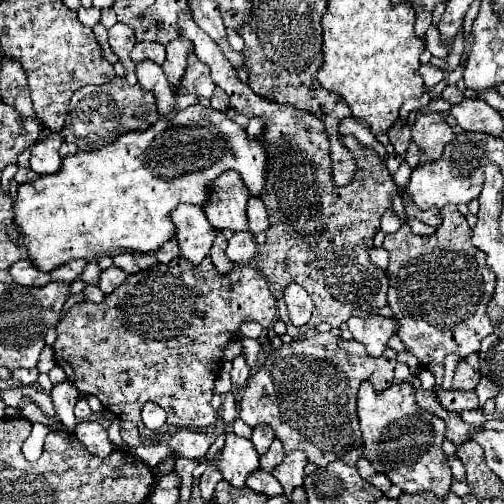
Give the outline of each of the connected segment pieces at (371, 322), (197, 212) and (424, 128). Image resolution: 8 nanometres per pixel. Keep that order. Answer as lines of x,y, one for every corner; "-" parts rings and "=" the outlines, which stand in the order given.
380,315
368,319
350,317
348,329
354,335
354,339
366,347
370,357
380,357
386,351
388,339
398,331
398,323
396,319
386,319
=
178,205
172,209
172,221
176,227
176,241
180,245
182,255
198,265
210,251
212,241
216,237
214,227
206,221
204,209
198,205
=
418,113
418,119
412,127
412,141
426,153
430,161
438,159
444,151
444,145
452,139
454,131
442,113

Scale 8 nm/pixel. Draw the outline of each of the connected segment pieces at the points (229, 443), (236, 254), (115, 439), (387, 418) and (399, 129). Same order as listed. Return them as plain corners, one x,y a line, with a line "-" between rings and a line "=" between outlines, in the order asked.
226,433
226,443
218,467
230,485
234,485
236,489
244,489
246,479
260,469
258,459
260,455
256,453
250,439
238,437
234,433
=
234,233
234,237
228,241
226,249
228,259
234,265
246,265
256,255
256,241
252,233
=
115,418
110,427
108,428
108,437
109,439
115,444
119,446
124,446
124,441
121,437
121,420
118,418
=
368,381
362,383
358,391
358,417
364,435
364,457
378,473
384,473
404,493
432,491
444,497
450,491
452,473
440,447
446,425
416,403
412,383
394,383
384,393
376,393
=
396,121
396,123
390,127
388,137
390,137
390,143
394,145
394,151
396,151
400,157
404,157
408,145
410,145
410,125
408,125
408,123
402,123
402,121

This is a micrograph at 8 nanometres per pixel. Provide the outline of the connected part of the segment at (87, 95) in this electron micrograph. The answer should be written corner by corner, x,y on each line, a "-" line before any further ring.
114,77
104,85
86,85
78,89
70,99
66,125
62,135
68,143
76,143
80,151
96,151
110,145
116,137
130,131
146,131
158,121
154,95
144,91
138,83
128,85
124,77

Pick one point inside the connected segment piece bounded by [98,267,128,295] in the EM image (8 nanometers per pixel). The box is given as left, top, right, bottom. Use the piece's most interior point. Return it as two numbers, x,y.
111,278

